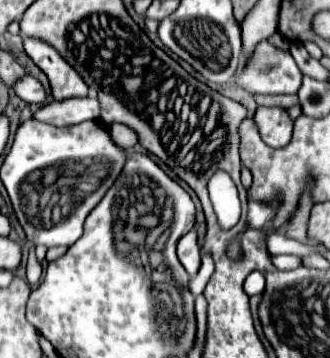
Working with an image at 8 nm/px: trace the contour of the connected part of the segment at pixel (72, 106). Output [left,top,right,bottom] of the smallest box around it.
[32,97,100,127]

